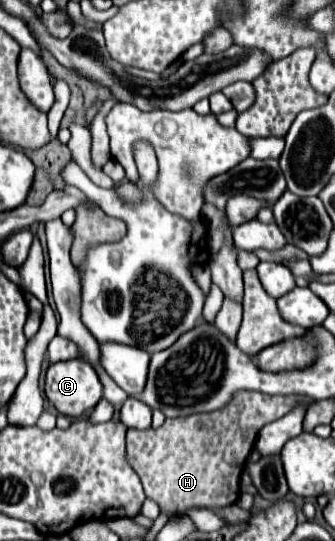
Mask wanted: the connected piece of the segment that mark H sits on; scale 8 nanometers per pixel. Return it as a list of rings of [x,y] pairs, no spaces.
[[[240,391],[220,411],[166,419],[162,423],[162,427],[158,427],[158,429],[146,429],[146,431],[128,429],[128,433],[126,433],[128,463],[138,473],[138,477],[140,477],[140,481],[144,485],[146,497],[156,501],[160,511],[168,513],[170,517],[182,517],[182,515],[188,515],[194,509],[210,509],[210,507],[234,505],[238,495],[240,495],[240,475],[246,469],[246,457],[254,447],[258,431],[266,423],[272,423],[272,421],[280,419],[282,415],[286,415],[302,399],[312,403],[312,399],[298,397],[298,395],[272,397],[272,395],[254,393],[254,391]]]

